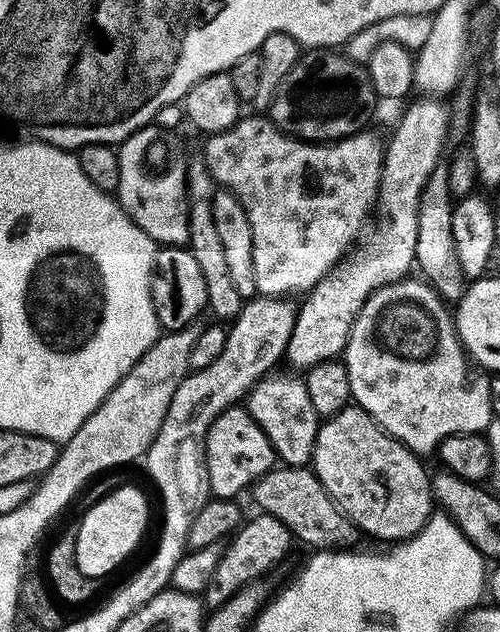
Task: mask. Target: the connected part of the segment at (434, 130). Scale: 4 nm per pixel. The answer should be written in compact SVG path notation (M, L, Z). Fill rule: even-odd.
M423 96L422 101L414 101L402 113L398 126L394 129L390 141L385 142L382 155L382 178L378 188L376 202L377 216L382 216L378 222L373 222L372 228L355 244L354 248L334 266L334 270L309 293L305 294L306 301L297 306L294 314L294 326L292 327L292 339L288 339L285 360L291 361L298 371L305 371L319 365L322 361L333 361L345 350L348 343L348 335L352 331L352 323L356 315L364 307L364 303L375 293L377 289L383 289L385 285L391 285L403 280L406 273L416 265L414 248L416 247L416 223L418 222L418 208L420 207L420 195L424 189L424 183L428 181L428 175L439 166L438 161L442 147L448 142L450 132L450 109L442 106L441 100Z

